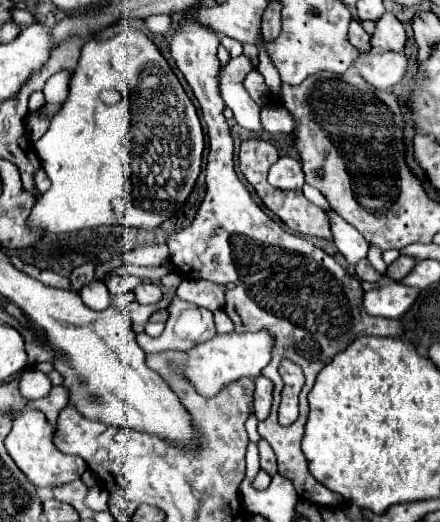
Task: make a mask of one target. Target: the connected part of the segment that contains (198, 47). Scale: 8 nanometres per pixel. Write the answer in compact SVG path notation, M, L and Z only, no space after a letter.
M185 20L183 28L171 38L171 56L199 100L207 124L209 156L205 198L199 204L191 224L167 238L169 260L183 278L203 278L219 286L235 284L225 290L223 310L233 320L237 330L257 332L261 328L269 328L273 332L277 340L273 362L263 368L261 374L275 382L275 406L279 402L279 380L275 380L277 376L271 374L271 368L277 368L281 360L291 360L297 366L303 366L307 384L301 392L301 414L297 422L291 426L281 426L277 422L277 408L271 408L267 420L259 422L259 434L275 450L279 474L293 482L299 498L317 506L339 506L343 504L343 498L311 476L301 452L303 424L309 412L307 394L313 388L317 374L333 360L335 354L343 352L351 344L353 336L401 336L405 328L399 320L373 318L365 314L361 306L363 290L359 280L347 274L329 254L315 248L315 244L307 238L283 232L283 228L259 208L249 190L237 178L233 166L233 138L223 116L225 104L217 86L217 74L221 68L217 60L217 46L219 40L215 32L205 30L193 20Z

